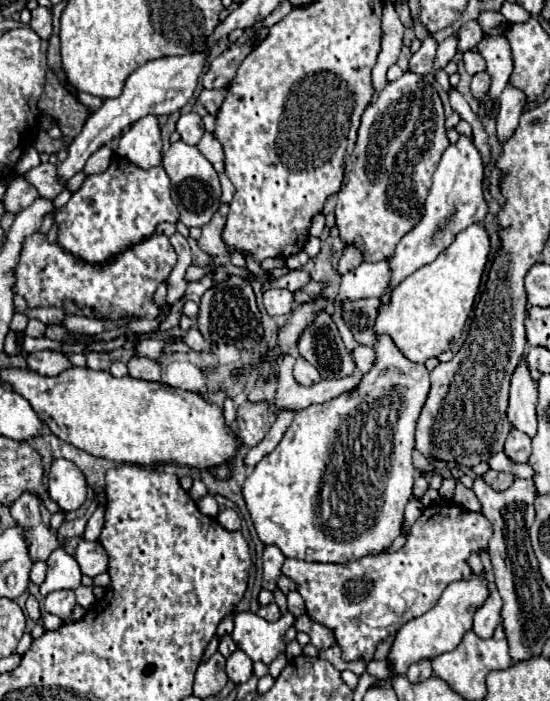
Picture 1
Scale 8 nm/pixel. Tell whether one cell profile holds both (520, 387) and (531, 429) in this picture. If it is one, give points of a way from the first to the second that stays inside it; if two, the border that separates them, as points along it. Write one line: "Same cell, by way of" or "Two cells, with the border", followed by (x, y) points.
Same cell, by way of (527, 408)

